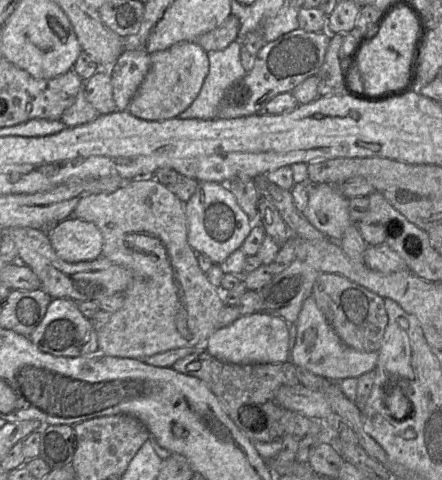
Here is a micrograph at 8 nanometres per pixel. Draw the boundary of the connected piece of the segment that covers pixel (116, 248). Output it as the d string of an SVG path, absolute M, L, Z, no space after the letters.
M153 177L128 181L112 193L93 194L81 199L73 216L92 222L103 237L101 256L131 271L133 279L124 295L124 304L97 331L98 351L106 356L140 359L168 350L203 346L217 330L223 303L222 291L214 287L200 269L195 251L187 242L185 203Z

